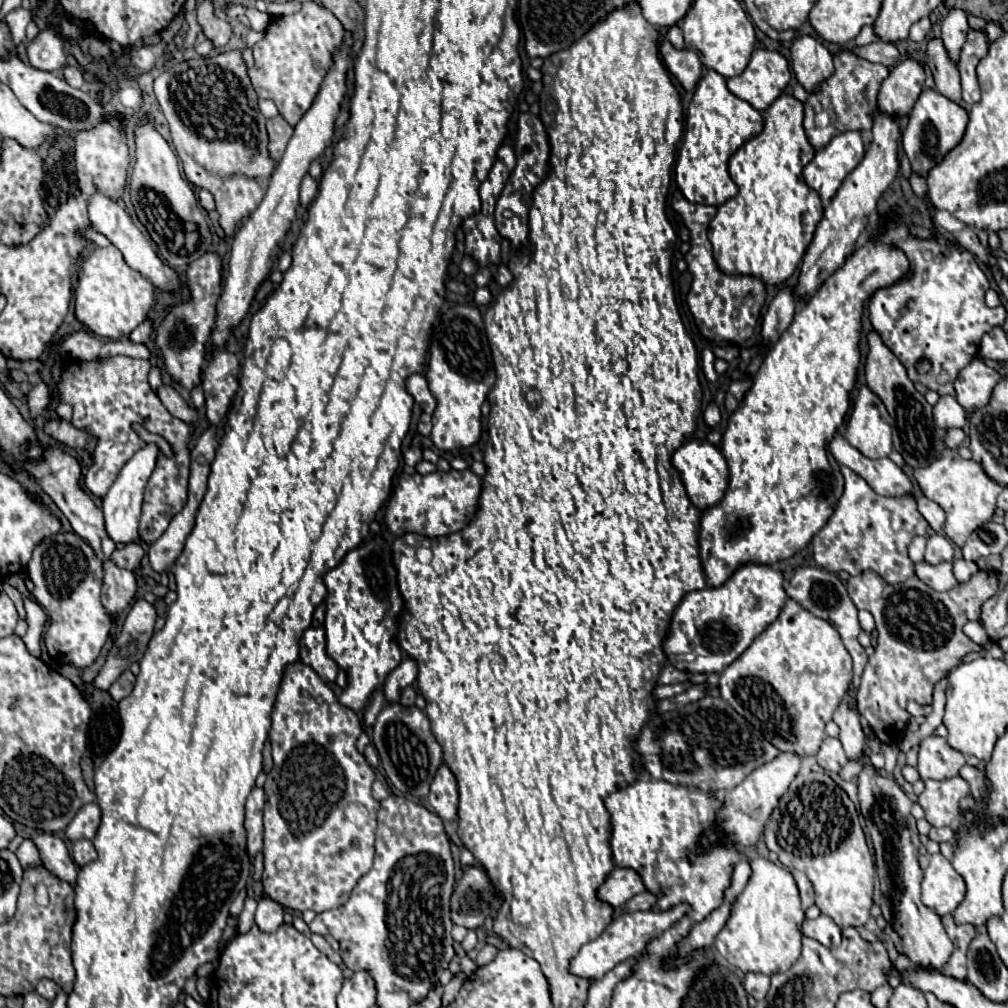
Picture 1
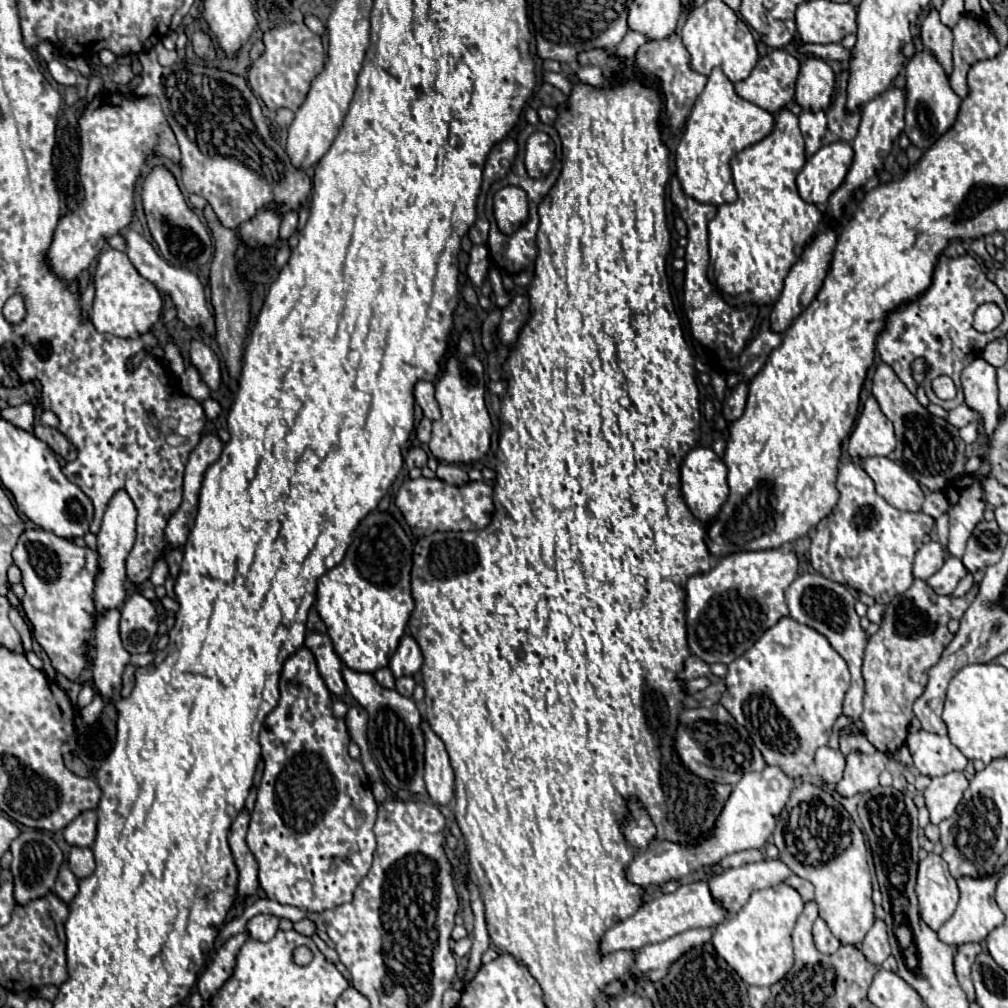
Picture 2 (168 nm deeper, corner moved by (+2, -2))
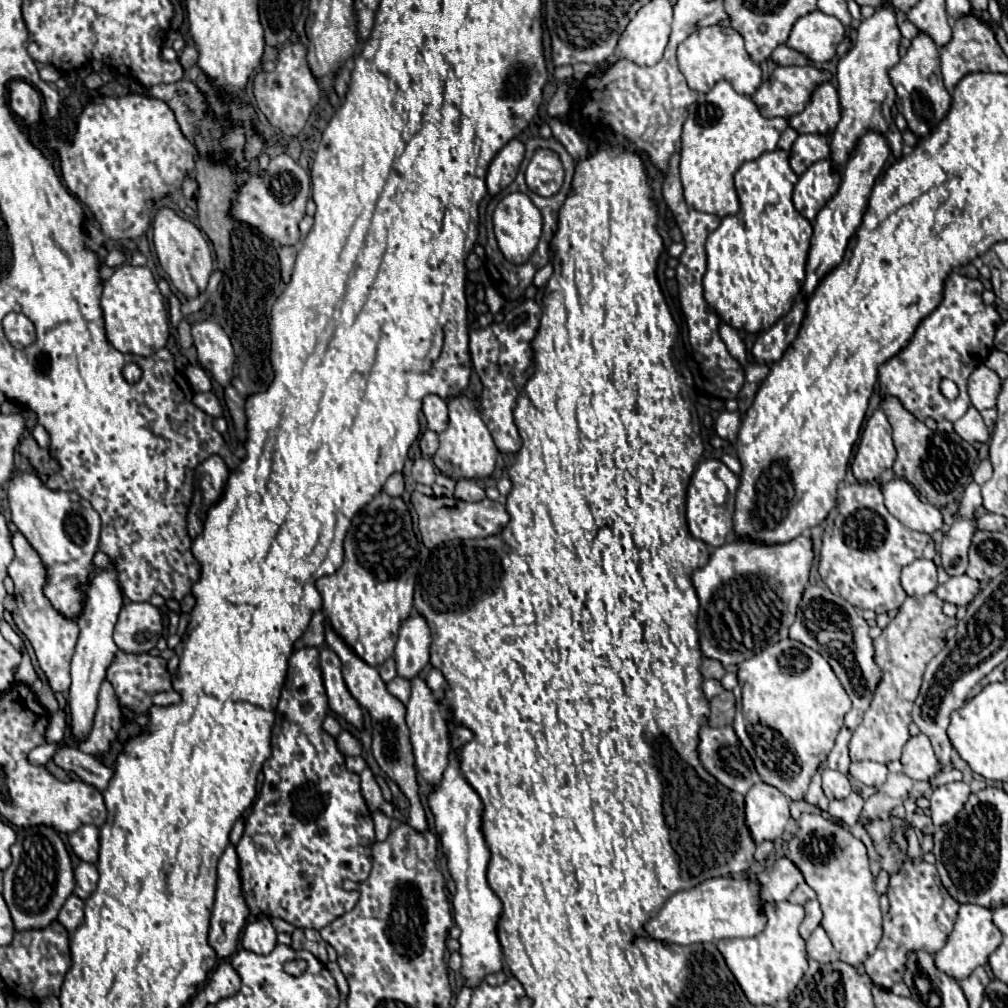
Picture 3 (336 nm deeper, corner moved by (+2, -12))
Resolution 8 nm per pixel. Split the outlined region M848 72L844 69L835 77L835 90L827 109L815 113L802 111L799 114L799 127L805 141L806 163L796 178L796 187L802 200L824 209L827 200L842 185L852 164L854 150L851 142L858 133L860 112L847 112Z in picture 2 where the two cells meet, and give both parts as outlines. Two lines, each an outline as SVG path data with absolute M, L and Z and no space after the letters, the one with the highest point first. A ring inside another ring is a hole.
M844 69L835 77L835 90L827 109L815 113L802 111L799 127L805 141L806 157L833 142L853 142L860 125L860 112L847 112L848 72Z
M839 141L820 148L807 158L796 178L802 200L824 209L828 198L844 182L853 157L851 143Z

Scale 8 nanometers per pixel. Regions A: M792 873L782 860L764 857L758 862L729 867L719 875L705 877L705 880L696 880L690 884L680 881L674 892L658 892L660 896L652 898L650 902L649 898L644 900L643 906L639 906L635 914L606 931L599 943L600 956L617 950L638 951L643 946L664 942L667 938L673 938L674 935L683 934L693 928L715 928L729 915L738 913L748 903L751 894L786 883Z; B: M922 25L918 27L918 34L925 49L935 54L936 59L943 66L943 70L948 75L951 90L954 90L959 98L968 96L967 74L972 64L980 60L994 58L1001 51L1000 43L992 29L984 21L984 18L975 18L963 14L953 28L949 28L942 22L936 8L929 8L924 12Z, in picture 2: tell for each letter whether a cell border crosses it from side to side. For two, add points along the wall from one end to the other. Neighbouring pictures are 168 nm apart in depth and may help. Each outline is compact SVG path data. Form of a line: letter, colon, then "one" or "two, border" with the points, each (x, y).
A: two, border (709, 878), (708, 886), (710, 892), (729, 914)
B: two, border (951, 29), (952, 65), (948, 75)

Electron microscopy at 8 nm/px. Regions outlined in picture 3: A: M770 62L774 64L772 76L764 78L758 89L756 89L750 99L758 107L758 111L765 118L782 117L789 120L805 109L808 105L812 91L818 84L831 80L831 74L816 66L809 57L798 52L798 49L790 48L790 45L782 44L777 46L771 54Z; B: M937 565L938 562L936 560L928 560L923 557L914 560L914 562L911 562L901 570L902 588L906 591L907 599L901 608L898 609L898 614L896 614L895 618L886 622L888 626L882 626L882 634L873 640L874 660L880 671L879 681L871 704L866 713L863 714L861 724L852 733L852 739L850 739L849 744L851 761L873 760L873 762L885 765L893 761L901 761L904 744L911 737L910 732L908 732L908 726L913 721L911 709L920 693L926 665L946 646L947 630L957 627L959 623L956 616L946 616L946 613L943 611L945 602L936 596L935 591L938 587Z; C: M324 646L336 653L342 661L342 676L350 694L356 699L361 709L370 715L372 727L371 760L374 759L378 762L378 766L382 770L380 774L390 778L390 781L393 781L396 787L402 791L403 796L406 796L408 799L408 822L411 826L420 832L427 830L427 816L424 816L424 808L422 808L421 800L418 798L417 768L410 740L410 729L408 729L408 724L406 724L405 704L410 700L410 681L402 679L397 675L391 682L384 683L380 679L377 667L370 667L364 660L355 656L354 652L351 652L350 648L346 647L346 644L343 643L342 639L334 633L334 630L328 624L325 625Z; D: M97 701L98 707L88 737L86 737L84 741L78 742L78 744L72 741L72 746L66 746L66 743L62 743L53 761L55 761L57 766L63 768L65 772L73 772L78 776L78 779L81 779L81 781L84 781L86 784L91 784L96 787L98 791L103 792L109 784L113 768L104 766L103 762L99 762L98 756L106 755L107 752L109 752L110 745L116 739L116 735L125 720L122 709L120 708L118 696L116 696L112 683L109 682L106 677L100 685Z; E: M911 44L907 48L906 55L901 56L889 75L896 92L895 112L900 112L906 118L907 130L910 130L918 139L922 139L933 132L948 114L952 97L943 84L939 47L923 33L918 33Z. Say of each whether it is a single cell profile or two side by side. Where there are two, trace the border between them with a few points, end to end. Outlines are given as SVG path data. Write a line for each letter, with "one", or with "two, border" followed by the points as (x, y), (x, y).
A: two, border (774, 65), (794, 65), (814, 65)
B: two, border (934, 592), (932, 591), (921, 596), (909, 595), (907, 597)
C: two, border (386, 683), (386, 689), (404, 704)
D: two, border (77, 744), (76, 746), (82, 751), (97, 756)
E: one

